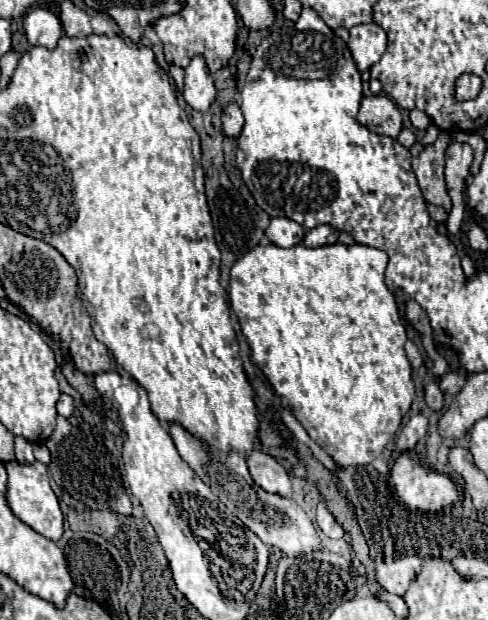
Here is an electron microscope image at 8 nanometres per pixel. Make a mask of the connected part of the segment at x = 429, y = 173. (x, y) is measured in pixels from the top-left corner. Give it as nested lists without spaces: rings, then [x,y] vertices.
[[[440,133],[438,141],[428,145],[414,161],[412,169],[418,177],[418,185],[428,203],[444,207],[444,211],[452,209],[452,201],[448,197],[448,189],[444,183],[444,151],[448,147],[448,133]]]

